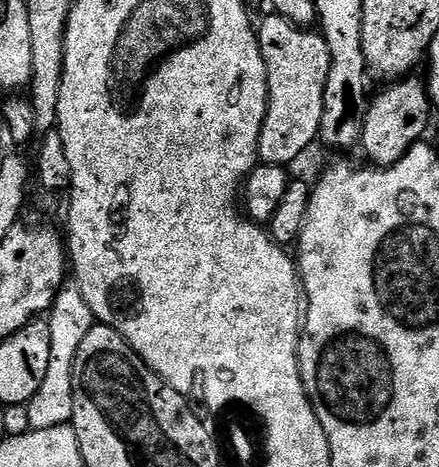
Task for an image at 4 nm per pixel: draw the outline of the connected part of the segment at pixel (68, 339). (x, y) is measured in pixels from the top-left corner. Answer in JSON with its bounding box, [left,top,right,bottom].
[28,284,96,429]

